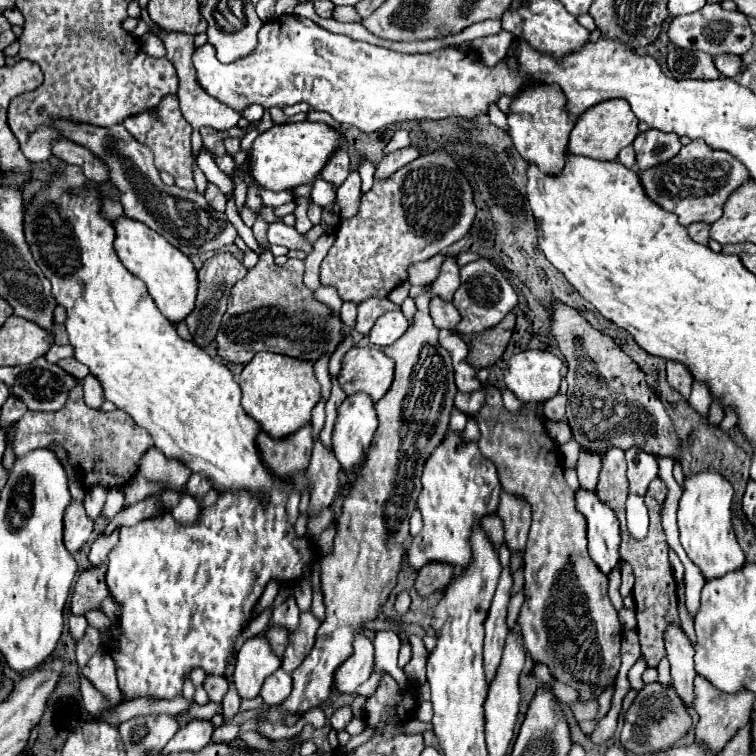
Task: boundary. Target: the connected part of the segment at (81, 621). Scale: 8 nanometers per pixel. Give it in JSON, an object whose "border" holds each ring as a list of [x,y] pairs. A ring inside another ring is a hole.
{"border":[[[72,614],[72,616],[68,618],[68,626],[70,626],[72,638],[74,638],[74,640],[80,640],[80,638],[84,636],[84,630],[86,630],[88,622],[86,622],[84,616],[74,616],[74,614]]]}

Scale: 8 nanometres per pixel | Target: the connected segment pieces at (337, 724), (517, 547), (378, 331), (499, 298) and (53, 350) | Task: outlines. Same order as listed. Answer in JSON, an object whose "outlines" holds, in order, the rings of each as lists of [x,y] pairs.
{"outlines":[[[[342,706],[342,708],[338,708],[338,710],[330,716],[330,724],[332,724],[334,730],[342,730],[342,728],[350,722],[350,718],[352,718],[350,706]]],[[[502,492],[498,516],[504,522],[504,544],[508,546],[510,554],[520,554],[524,564],[524,550],[526,550],[526,536],[530,528],[530,508],[526,500],[508,496]]],[[[396,310],[396,312],[386,312],[386,314],[382,314],[382,316],[376,320],[374,328],[370,330],[370,342],[372,342],[374,346],[384,348],[384,346],[396,342],[396,340],[408,330],[408,324],[410,324],[410,322],[404,318],[404,314],[402,314],[400,310]]],[[[480,258],[472,264],[466,264],[460,268],[460,288],[454,294],[454,306],[462,314],[462,322],[458,324],[458,334],[472,334],[472,332],[484,332],[492,326],[496,326],[518,302],[518,296],[514,288],[508,284],[502,270],[498,270],[494,264],[490,264],[486,258]]],[[[54,344],[45,355],[45,358],[48,362],[56,364],[61,359],[72,357],[73,354],[74,349],[72,346]]]]}

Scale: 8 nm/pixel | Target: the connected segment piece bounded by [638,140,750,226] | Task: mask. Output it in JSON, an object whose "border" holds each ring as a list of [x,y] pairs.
{"border":[[[692,140],[690,144],[682,146],[672,160],[648,170],[638,170],[638,178],[652,202],[660,204],[660,208],[668,212],[674,212],[678,222],[688,226],[692,222],[716,222],[720,218],[724,200],[750,176],[744,164],[740,164],[740,160],[736,160],[730,152],[712,150],[704,140]]]}

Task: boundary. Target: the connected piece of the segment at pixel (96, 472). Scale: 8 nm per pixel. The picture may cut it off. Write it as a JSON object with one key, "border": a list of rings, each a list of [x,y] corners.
{"border":[[[76,384],[68,392],[64,408],[58,412],[34,412],[28,410],[16,424],[14,432],[6,434],[6,444],[12,446],[16,458],[24,456],[36,448],[60,446],[68,454],[68,464],[74,466],[86,488],[120,488],[140,468],[140,458],[154,446],[152,438],[144,428],[132,424],[132,418],[126,412],[100,412],[88,408],[82,398],[82,384]]]}

